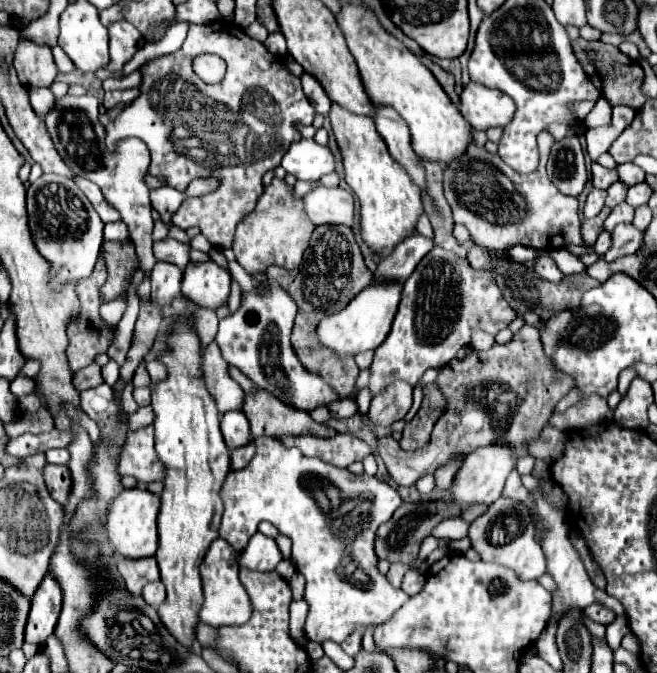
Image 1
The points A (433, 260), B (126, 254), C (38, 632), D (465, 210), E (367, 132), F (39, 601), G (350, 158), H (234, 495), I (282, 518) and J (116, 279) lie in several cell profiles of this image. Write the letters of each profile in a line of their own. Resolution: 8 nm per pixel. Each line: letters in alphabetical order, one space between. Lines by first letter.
A
B J
C F
D
E G
H I

